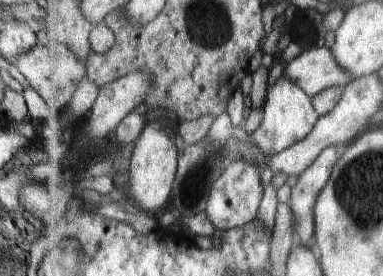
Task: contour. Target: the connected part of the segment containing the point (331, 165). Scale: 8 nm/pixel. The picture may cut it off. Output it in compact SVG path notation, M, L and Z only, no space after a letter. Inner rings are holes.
M343 146L328 147L317 161L299 177L299 182L293 187L293 202L299 230L300 243L311 245L311 239L316 237L317 220L316 207L321 193L331 177L333 171L343 157Z

